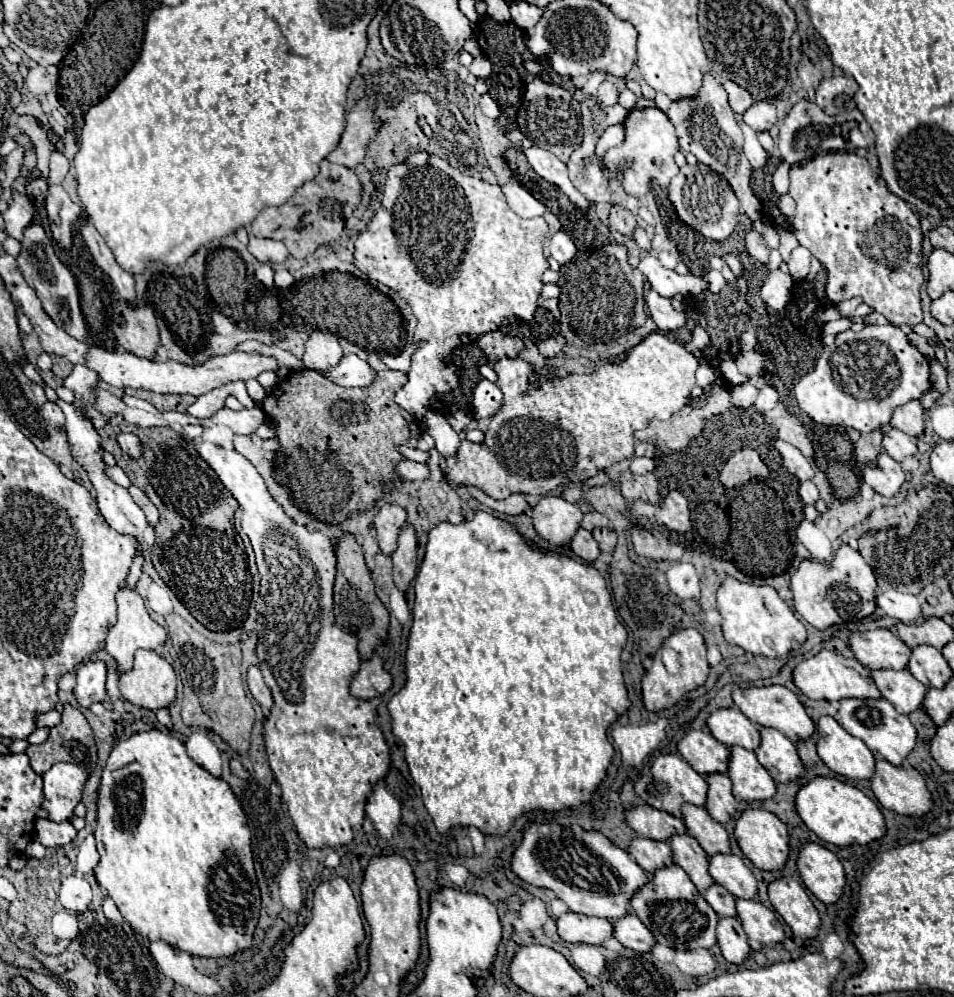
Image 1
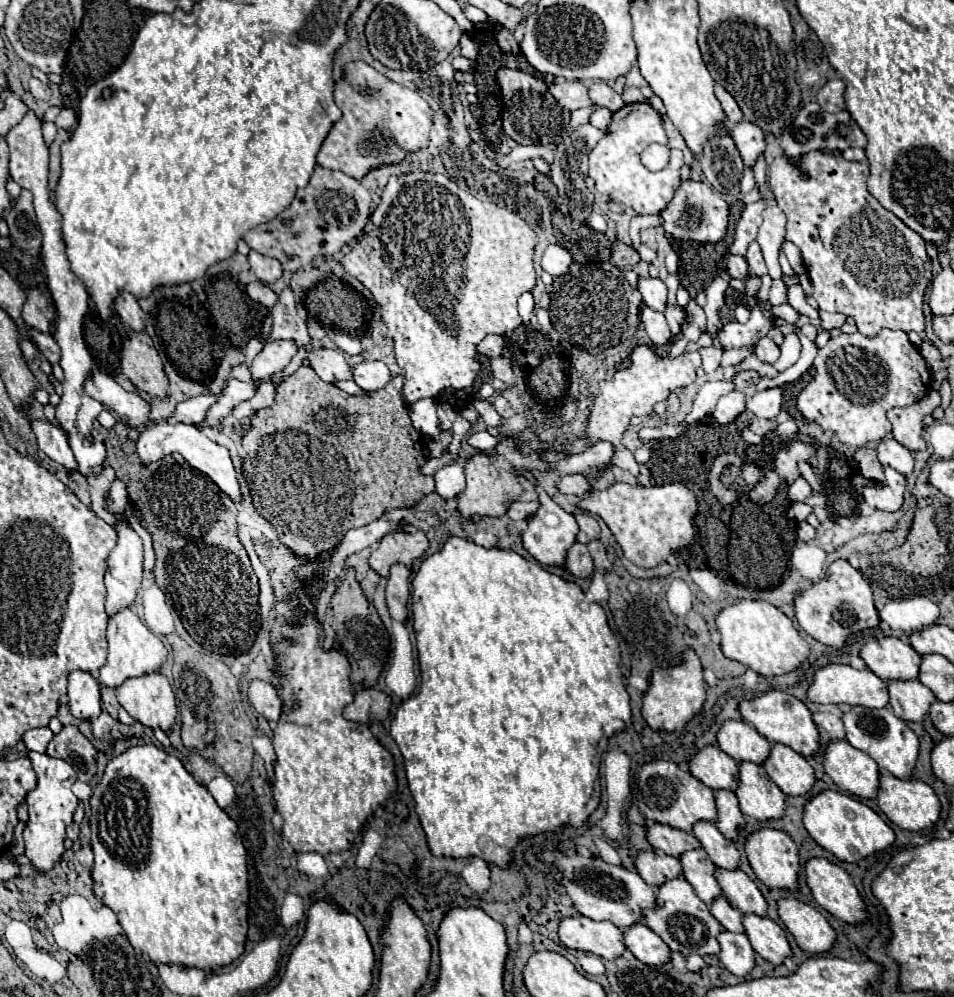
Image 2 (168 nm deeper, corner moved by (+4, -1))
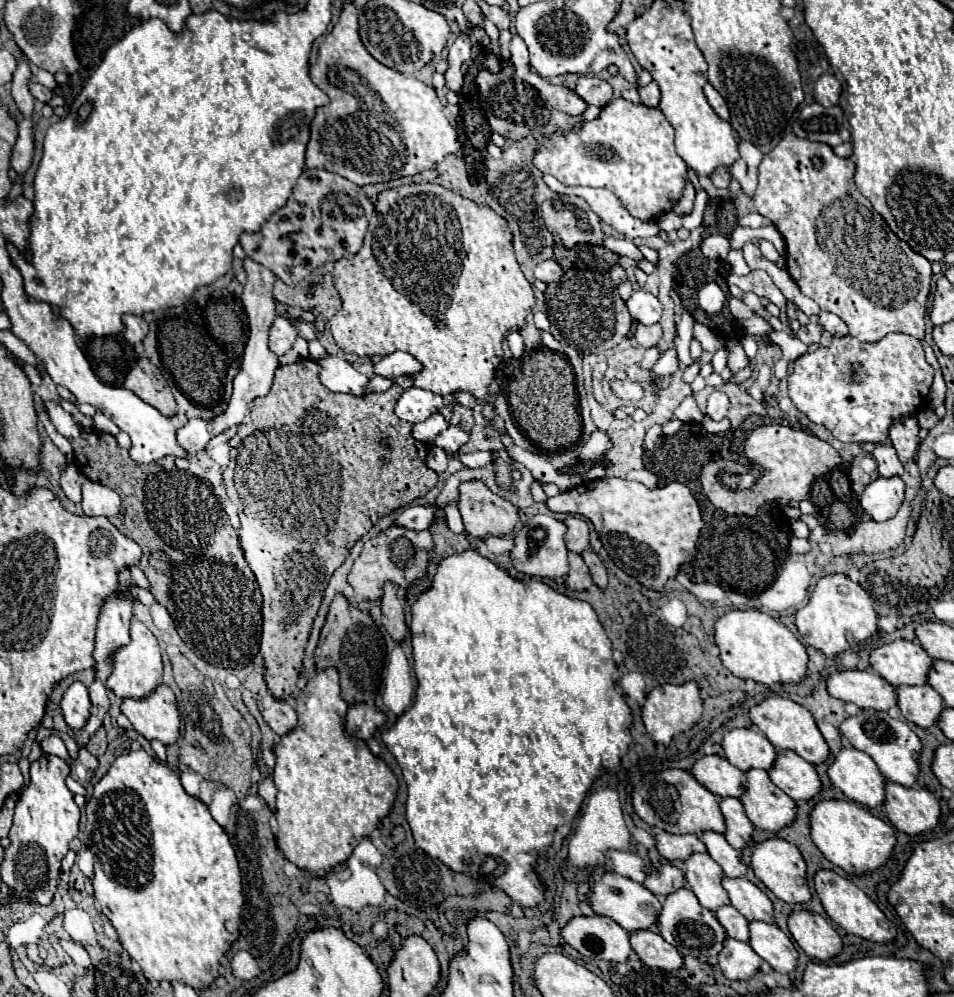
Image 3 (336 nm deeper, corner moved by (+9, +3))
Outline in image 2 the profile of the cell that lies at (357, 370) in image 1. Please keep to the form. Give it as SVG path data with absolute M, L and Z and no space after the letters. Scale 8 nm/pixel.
M363 361L357 367L353 367L353 379L365 391L377 391L389 383L391 373L381 361Z

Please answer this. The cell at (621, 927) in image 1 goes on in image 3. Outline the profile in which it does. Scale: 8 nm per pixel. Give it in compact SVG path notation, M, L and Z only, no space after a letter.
M642 929L630 933L630 943L640 961L648 967L664 969L664 971L674 971L682 967L682 955L666 943L656 931L652 929Z

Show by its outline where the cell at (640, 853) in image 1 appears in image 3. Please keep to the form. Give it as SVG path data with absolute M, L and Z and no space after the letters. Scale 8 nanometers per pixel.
M674 863L652 865L648 877L644 879L644 887L650 889L658 897L664 897L664 895L668 895L684 885L686 885L684 871L680 867L676 867Z

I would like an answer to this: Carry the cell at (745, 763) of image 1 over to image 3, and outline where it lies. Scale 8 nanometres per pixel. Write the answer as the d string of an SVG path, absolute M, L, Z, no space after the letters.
M750 769L746 777L748 785L740 801L748 819L756 827L772 833L790 825L796 815L796 803L770 781L764 769Z

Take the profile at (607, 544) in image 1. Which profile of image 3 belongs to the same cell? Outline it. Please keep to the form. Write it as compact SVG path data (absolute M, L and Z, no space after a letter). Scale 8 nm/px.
M586 549L586 551L582 553L582 557L584 557L586 565L590 567L590 575L592 575L594 583L596 583L598 587L602 587L602 589L604 589L604 587L608 585L608 571L606 571L606 567L604 567L602 559L600 559L592 549Z

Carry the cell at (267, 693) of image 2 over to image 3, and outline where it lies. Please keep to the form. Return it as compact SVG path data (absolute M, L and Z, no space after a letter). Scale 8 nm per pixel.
M274 699L270 707L264 707L262 703L258 703L258 709L264 717L264 721L272 727L274 733L284 735L286 731L290 731L296 723L296 711L282 699Z

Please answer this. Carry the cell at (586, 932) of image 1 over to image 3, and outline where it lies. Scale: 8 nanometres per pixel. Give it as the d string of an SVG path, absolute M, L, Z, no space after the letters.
M574 917L562 927L562 939L588 959L622 963L630 957L630 933L608 917Z

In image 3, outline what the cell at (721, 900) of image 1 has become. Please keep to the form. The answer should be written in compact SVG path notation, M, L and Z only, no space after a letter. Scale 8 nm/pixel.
M722 905L716 911L716 919L720 919L720 925L726 929L728 937L738 939L738 941L748 941L748 921L732 907L732 905Z

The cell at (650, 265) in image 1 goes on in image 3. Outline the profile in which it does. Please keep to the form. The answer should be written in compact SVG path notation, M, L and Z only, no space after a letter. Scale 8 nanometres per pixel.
M636 289L630 299L626 301L630 315L644 325L652 325L658 323L662 317L662 303L658 301L656 295L652 295L650 291L644 289Z

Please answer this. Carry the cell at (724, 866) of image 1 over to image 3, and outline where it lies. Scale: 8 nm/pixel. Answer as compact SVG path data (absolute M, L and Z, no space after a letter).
M724 877L722 887L726 889L730 903L748 919L748 921L766 921L774 923L774 913L772 913L772 901L746 877Z

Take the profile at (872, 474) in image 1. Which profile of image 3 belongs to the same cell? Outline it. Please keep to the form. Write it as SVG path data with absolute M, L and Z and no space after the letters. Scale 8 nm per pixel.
M878 477L860 495L862 509L874 521L886 521L896 515L904 501L904 481L900 477Z

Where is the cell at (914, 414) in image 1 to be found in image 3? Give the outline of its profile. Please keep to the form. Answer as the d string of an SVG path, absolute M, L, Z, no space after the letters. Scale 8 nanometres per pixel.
M916 413L894 419L894 423L890 427L890 441L902 463L906 463L910 457L916 455L918 445L920 445L918 431L920 431L920 427L916 421Z

